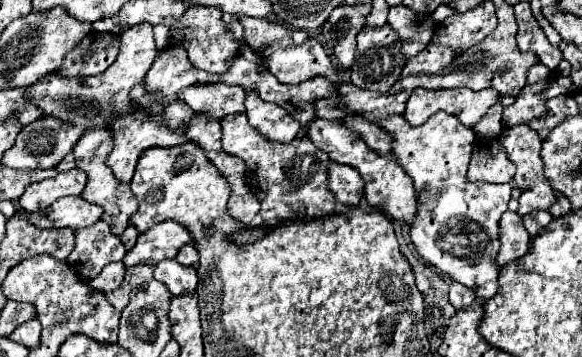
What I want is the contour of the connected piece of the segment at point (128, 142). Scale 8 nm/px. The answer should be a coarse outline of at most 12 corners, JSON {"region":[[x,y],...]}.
{"region":[[147,112],[113,120],[107,166],[129,182],[139,154],[187,142],[183,132],[147,120]]}

